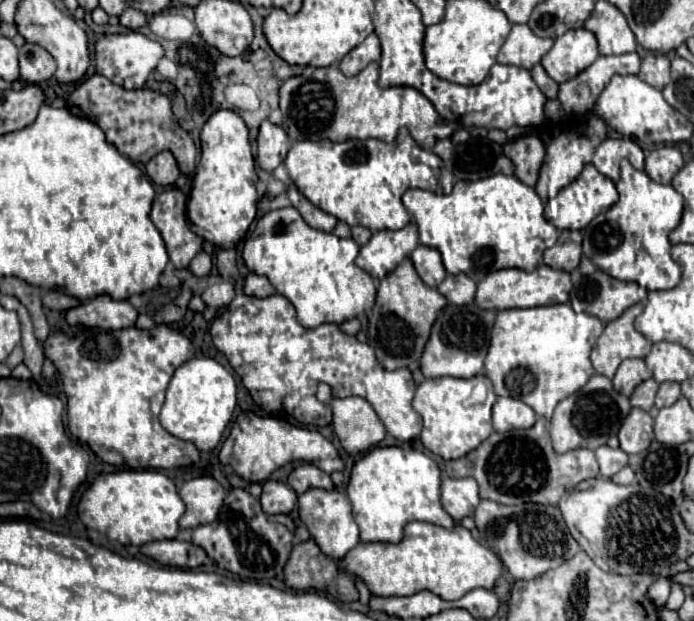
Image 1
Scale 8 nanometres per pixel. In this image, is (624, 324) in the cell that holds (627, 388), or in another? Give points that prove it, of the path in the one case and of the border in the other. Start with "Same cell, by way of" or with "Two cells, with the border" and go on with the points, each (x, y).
Two cells, with the border (612, 378), (614, 377), (614, 374), (617, 372), (619, 365), (621, 365), (621, 363), (625, 361), (625, 359), (644, 358)

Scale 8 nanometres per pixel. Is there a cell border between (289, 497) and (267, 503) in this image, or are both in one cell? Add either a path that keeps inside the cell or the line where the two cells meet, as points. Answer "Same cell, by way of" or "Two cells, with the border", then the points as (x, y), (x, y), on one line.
Same cell, by way of (267, 499)

